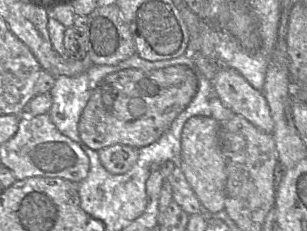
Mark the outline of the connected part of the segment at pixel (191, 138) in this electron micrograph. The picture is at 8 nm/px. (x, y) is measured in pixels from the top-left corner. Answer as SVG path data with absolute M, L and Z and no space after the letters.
M194 116L185 123L181 137L180 168L202 209L211 213L218 213L225 208L226 167L220 149L219 127L220 122L211 116Z

